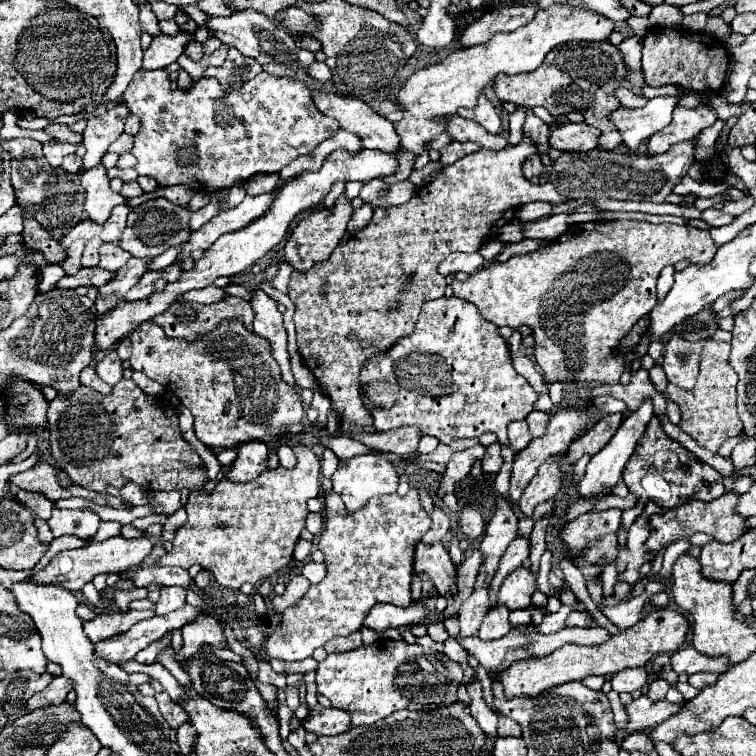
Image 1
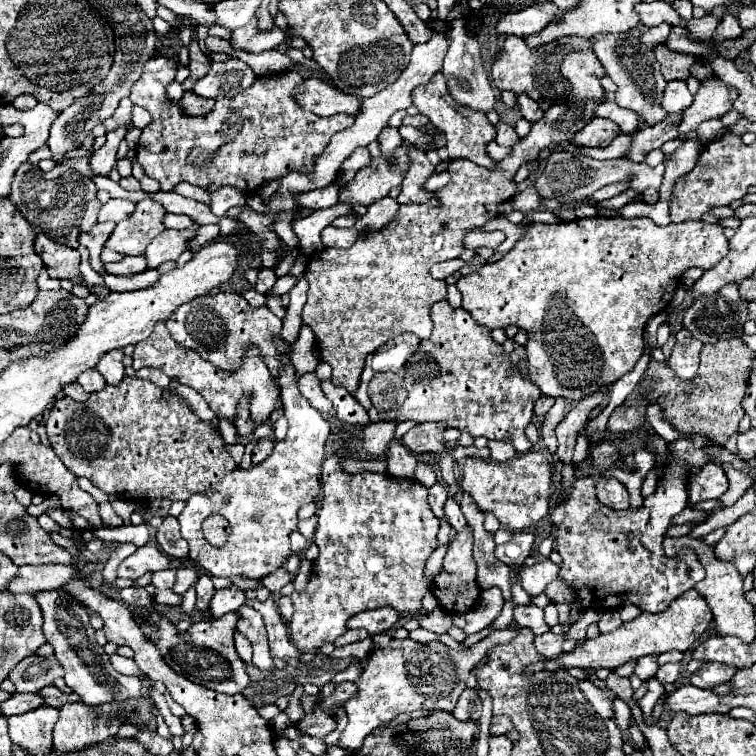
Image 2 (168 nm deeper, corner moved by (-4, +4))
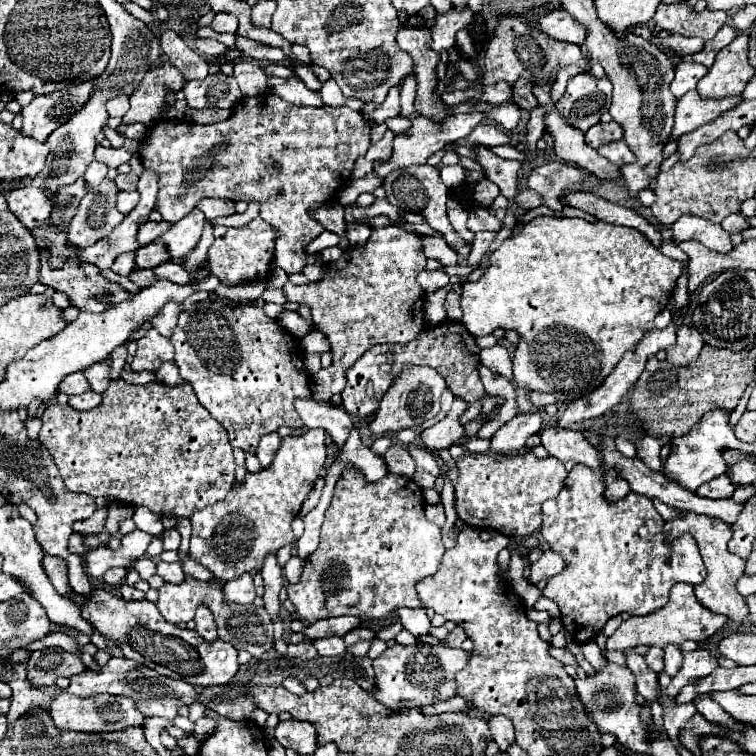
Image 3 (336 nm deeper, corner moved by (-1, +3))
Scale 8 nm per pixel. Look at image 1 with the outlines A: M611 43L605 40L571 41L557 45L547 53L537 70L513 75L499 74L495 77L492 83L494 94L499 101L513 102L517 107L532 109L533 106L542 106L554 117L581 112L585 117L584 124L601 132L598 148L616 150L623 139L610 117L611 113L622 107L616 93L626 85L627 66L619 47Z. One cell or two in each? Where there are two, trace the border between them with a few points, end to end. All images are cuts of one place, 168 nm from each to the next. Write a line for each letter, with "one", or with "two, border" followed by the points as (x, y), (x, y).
A: one

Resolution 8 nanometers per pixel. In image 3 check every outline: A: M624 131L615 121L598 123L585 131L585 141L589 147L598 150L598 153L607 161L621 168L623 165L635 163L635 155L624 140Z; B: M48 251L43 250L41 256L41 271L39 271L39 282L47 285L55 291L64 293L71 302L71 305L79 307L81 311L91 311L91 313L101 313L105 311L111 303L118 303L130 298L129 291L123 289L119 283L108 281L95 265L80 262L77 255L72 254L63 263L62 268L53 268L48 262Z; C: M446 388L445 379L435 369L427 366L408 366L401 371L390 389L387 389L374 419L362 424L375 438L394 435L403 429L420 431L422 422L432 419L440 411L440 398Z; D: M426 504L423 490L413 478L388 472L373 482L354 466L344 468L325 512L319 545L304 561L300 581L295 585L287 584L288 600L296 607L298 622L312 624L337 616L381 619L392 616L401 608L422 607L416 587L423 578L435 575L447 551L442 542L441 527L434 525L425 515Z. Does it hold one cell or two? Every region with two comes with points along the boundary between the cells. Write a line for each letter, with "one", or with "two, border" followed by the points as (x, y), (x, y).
A: two, border (623, 138), (603, 144), (597, 149)
B: one
C: one
D: one

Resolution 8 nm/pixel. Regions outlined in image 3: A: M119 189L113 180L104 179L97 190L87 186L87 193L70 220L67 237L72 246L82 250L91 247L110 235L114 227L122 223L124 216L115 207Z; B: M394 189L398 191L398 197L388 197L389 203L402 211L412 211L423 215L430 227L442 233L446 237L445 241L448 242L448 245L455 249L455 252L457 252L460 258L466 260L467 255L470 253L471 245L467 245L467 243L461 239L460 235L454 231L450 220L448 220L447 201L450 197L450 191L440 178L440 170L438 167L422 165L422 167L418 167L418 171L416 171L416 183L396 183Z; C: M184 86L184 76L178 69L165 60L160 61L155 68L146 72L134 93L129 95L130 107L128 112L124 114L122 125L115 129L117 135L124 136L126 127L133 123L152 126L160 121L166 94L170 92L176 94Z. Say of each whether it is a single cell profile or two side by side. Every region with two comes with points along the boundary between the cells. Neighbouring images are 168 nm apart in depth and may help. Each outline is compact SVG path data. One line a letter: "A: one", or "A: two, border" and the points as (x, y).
A: one
B: one
C: one

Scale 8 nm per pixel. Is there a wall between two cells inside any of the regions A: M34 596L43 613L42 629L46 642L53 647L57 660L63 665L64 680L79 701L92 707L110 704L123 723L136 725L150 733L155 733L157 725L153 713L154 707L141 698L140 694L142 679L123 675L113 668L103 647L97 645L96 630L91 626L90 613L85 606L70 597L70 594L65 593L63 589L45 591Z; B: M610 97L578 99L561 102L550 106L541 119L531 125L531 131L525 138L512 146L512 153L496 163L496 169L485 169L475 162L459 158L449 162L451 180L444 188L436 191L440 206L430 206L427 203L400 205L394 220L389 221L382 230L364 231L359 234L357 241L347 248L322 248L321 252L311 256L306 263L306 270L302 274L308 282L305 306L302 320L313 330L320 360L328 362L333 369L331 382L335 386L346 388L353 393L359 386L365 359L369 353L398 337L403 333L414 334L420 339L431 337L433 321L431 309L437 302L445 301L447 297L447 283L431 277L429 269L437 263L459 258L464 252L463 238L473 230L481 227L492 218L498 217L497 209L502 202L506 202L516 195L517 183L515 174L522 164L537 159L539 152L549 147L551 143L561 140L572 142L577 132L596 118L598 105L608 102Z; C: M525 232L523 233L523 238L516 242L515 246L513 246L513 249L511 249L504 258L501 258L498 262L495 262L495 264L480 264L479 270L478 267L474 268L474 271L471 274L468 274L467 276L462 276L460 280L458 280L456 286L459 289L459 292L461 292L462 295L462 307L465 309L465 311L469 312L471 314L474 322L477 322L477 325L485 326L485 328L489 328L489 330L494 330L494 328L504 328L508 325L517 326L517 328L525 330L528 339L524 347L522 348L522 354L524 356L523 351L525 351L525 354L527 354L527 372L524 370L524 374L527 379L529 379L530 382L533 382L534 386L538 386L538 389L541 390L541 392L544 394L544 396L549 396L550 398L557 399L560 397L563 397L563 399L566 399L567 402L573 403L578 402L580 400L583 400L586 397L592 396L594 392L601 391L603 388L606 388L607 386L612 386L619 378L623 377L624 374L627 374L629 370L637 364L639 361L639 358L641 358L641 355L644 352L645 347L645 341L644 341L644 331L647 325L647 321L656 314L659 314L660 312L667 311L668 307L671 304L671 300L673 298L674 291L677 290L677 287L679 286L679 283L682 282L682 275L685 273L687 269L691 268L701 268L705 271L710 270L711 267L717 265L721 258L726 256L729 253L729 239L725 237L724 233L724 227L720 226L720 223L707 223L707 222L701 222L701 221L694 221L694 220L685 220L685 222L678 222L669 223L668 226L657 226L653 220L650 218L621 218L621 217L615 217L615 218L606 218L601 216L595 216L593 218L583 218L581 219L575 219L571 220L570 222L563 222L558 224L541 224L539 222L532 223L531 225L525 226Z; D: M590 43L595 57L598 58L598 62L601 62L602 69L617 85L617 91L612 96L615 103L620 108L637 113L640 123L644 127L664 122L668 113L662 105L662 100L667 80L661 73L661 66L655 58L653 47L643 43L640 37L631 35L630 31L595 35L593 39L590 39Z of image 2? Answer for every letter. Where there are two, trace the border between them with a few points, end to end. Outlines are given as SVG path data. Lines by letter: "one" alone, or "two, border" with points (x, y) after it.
A: one
B: one
C: one
D: one

